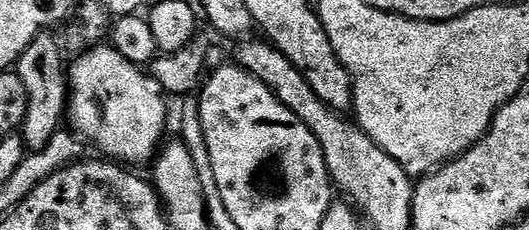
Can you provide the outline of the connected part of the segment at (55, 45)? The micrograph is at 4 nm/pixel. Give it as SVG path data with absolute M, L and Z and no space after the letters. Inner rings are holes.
M50 32L37 34L32 40L32 44L28 44L28 48L24 48L24 52L16 63L16 73L20 76L20 80L24 80L24 88L28 91L28 112L22 121L20 137L25 149L30 152L37 152L46 147L52 140L52 136L56 136L56 132L63 129L64 119L68 114L68 66L65 61L62 63L64 46L59 39L57 42L52 35L53 33Z

